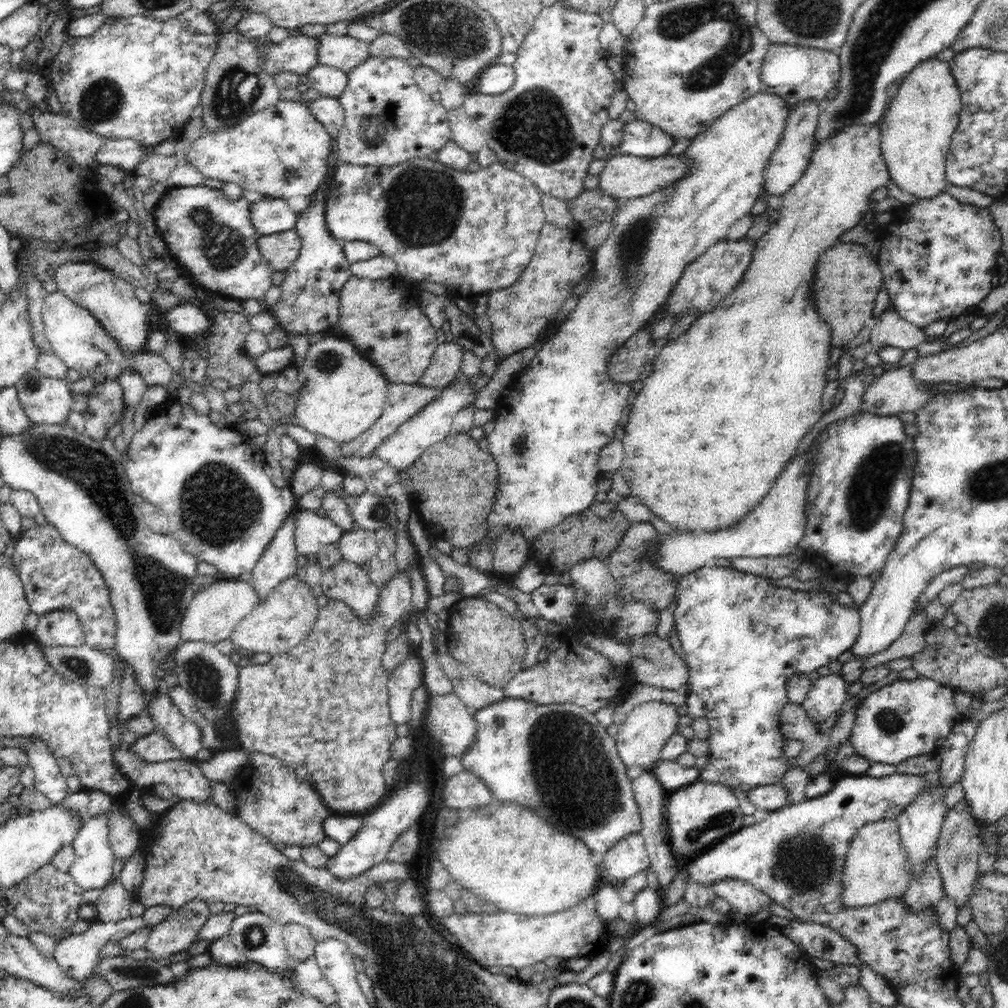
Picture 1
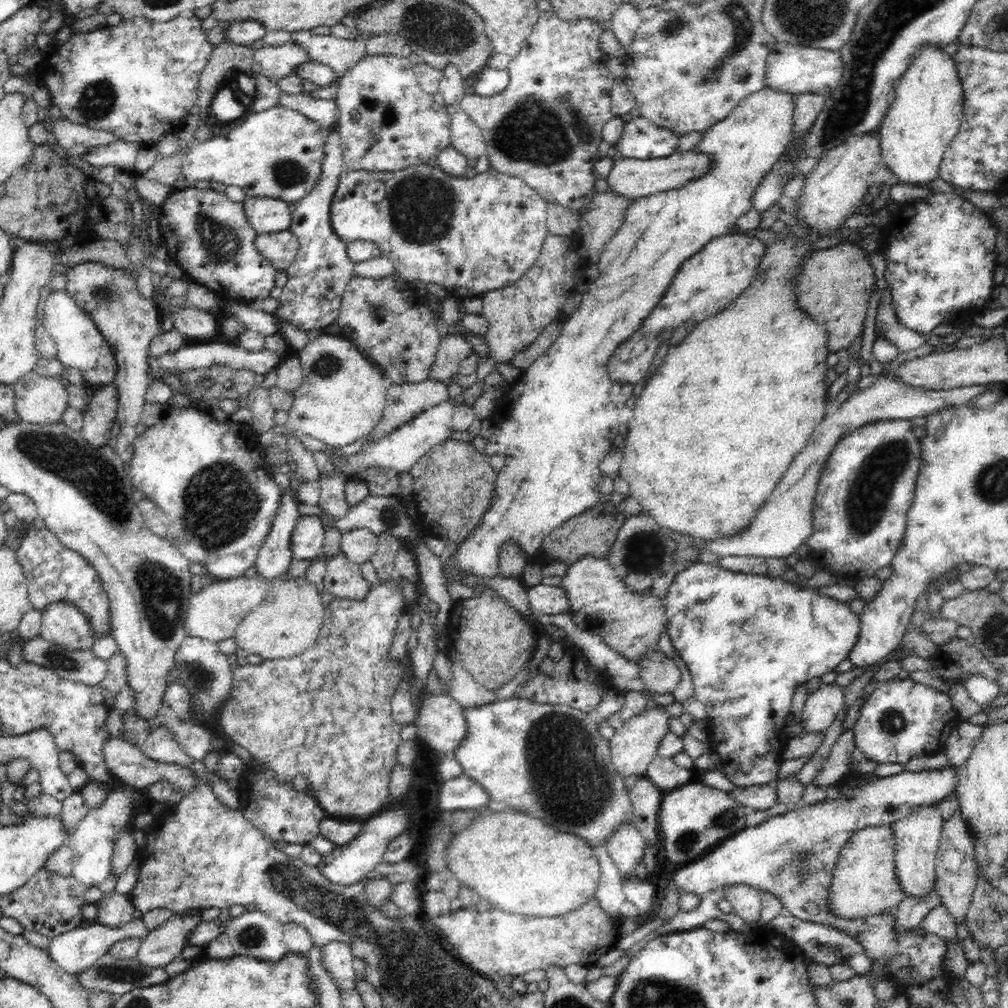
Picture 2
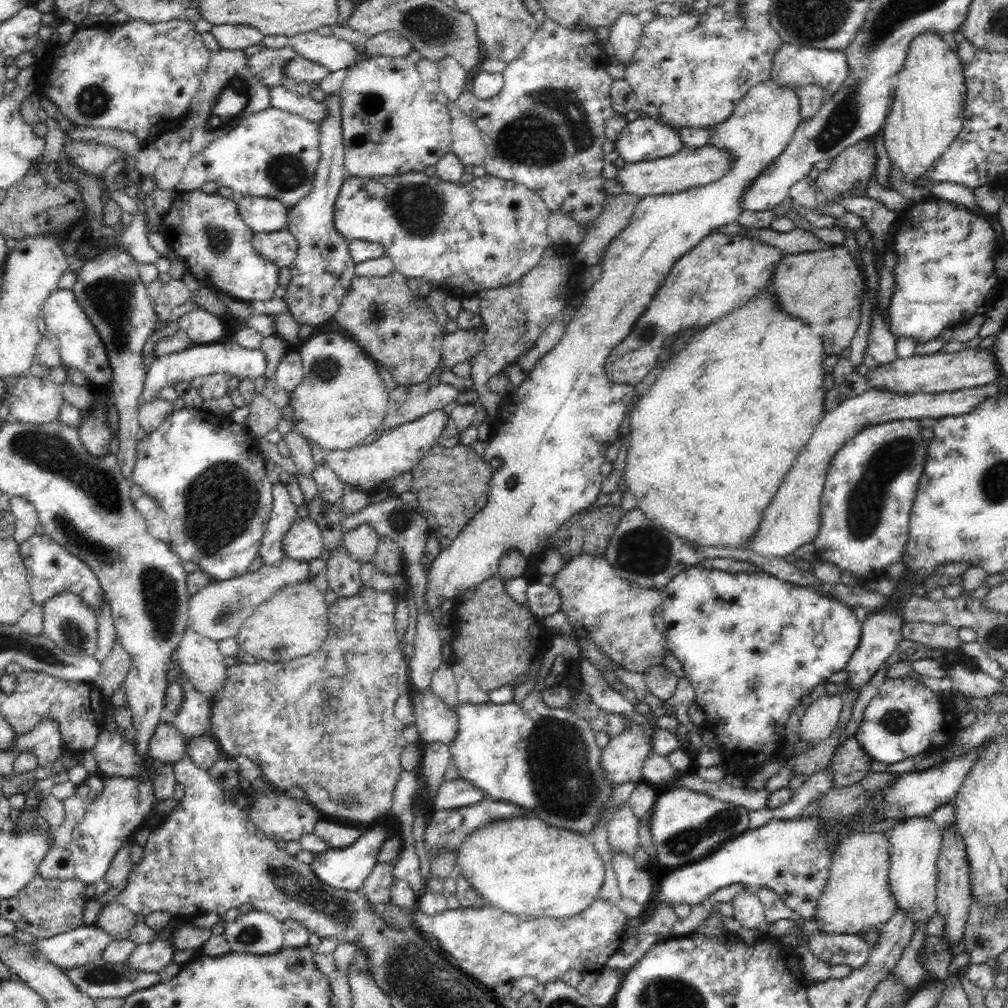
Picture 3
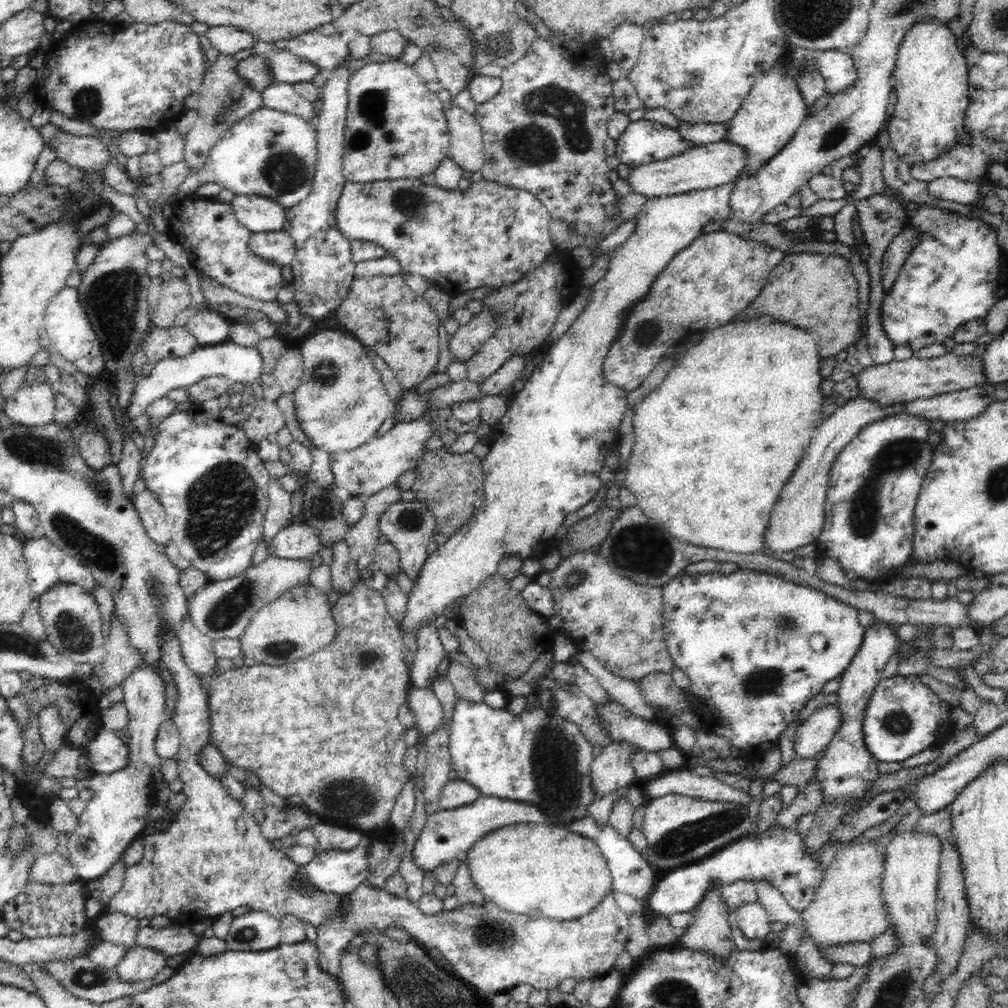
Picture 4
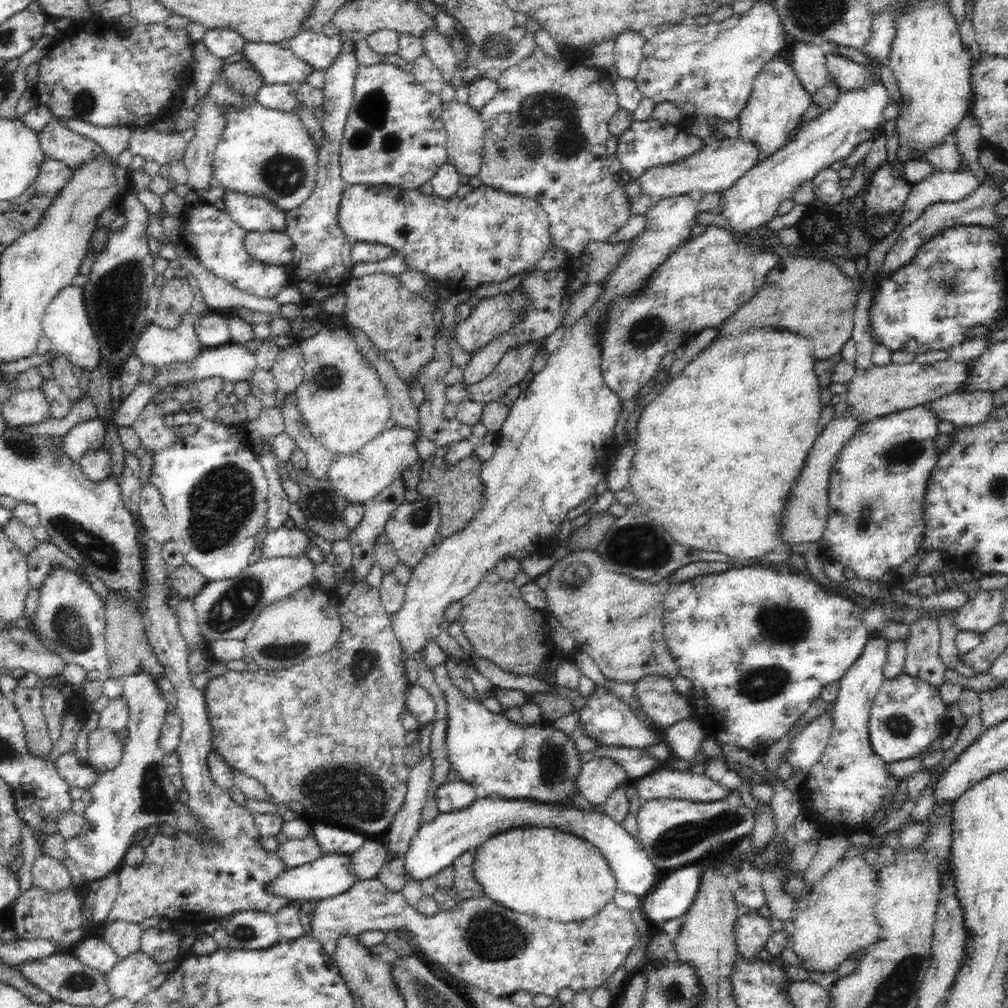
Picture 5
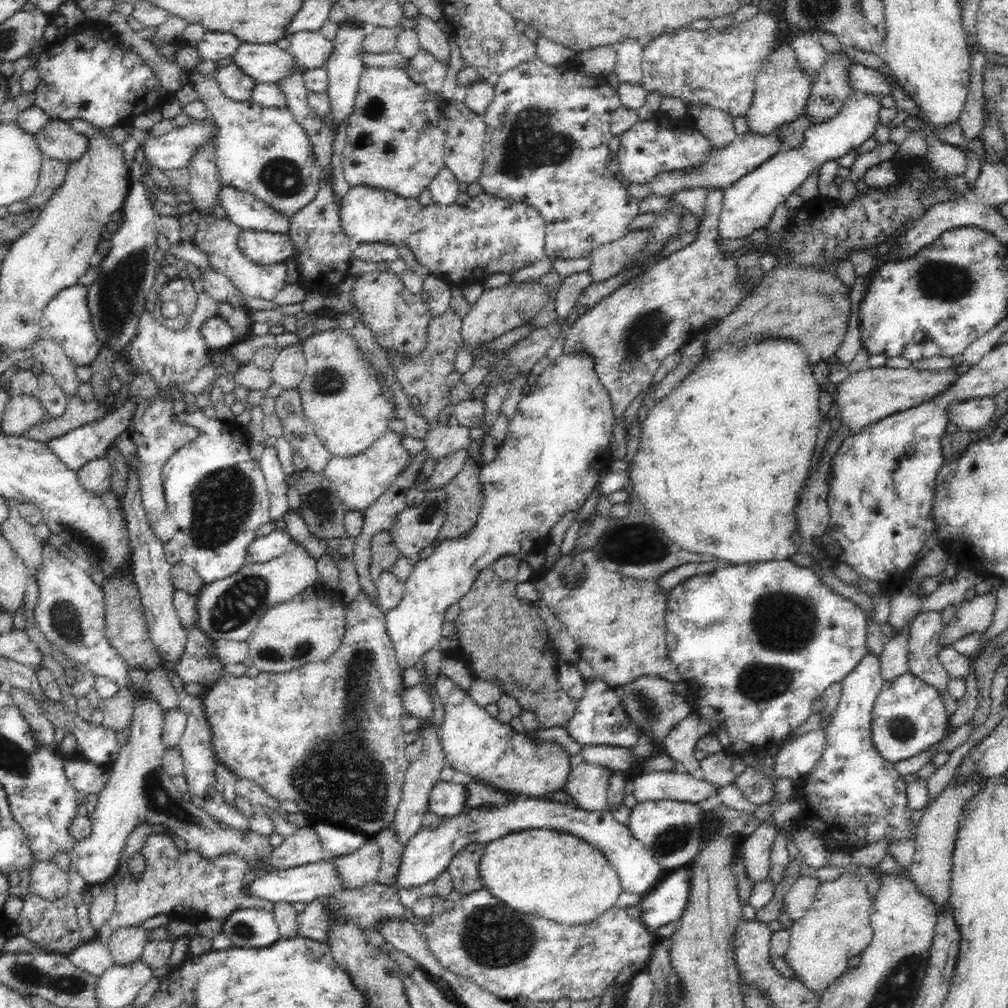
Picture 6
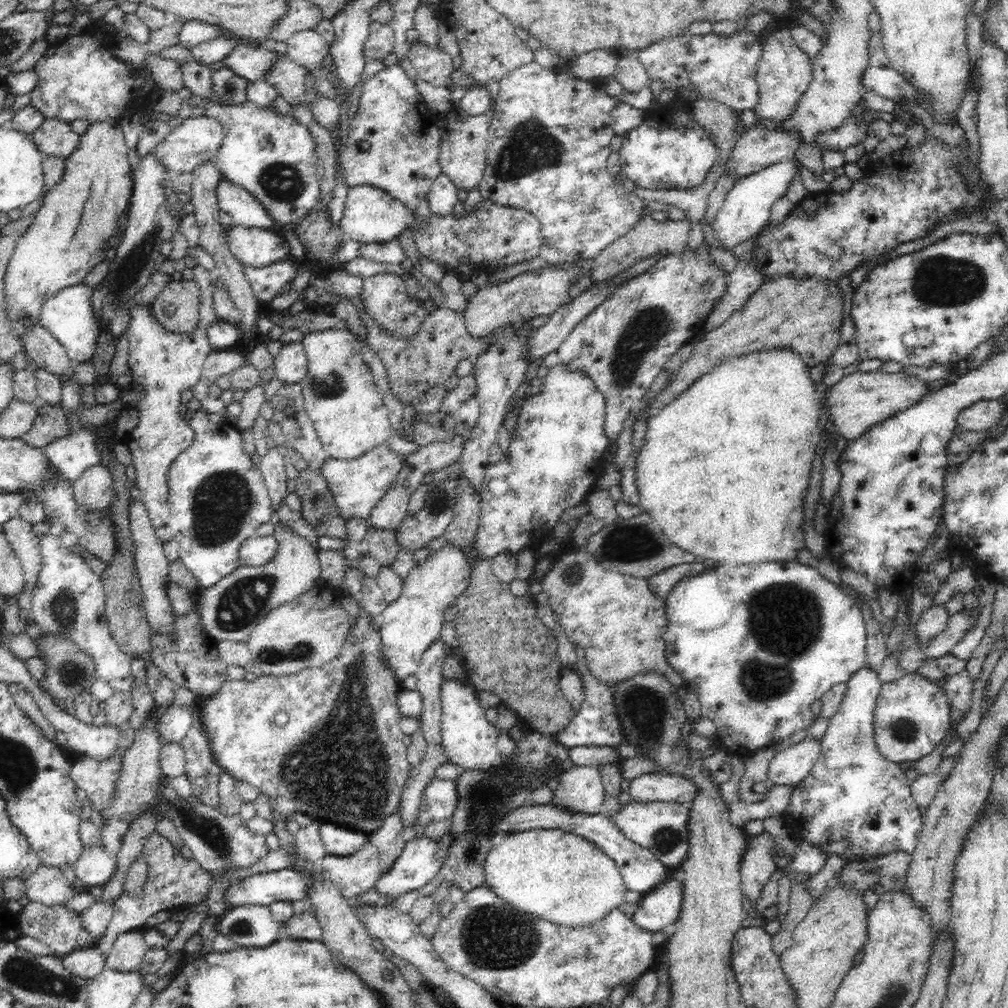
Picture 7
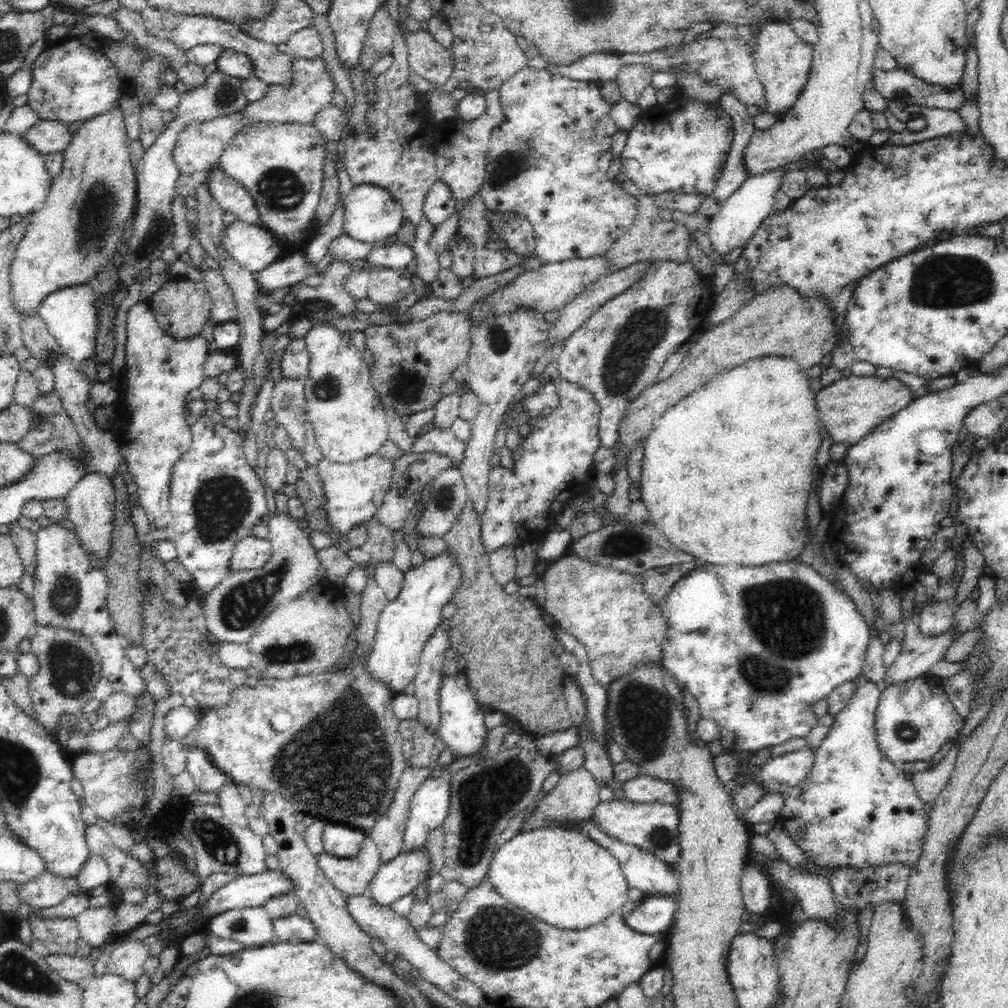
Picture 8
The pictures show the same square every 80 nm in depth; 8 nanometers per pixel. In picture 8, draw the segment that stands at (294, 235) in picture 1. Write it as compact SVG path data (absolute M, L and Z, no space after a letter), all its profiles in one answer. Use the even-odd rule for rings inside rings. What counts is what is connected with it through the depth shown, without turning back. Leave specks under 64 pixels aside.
M235 221L221 234L224 250L250 272L260 272L289 253L273 234L259 225Z

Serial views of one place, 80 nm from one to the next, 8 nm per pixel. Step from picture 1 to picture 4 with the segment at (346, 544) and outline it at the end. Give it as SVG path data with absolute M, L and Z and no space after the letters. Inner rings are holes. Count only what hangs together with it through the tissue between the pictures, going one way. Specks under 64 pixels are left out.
M393 484L366 497L362 518L347 530L344 540L348 543L352 561L356 563L358 571L361 572L373 562L376 545L382 538L378 518L386 506L401 500L400 491L400 487Z

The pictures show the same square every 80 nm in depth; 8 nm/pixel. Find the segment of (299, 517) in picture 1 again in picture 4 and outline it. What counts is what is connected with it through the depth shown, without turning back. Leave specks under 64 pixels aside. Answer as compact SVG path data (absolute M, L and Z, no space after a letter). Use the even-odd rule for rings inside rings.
M303 521L285 526L269 542L270 555L277 560L309 561L322 545L317 534L316 528Z

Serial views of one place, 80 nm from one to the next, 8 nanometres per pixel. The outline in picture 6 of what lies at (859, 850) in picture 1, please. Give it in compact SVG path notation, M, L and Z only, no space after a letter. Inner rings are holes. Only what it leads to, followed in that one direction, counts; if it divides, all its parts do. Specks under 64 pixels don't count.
M847 872L831 880L820 883L810 908L806 914L793 922L791 926L791 935L789 947L783 954L788 968L794 971L797 979L808 990L813 990L818 994L824 994L824 990L840 978L848 970L848 960L852 956L860 955L861 952L870 944L873 937L873 930L870 922L870 913L873 905L873 899L866 889L867 877L856 875L854 872Z

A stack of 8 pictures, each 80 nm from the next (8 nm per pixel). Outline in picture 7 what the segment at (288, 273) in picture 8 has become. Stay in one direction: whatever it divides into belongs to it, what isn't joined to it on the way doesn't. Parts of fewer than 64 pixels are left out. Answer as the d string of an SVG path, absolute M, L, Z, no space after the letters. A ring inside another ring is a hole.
M288 256L288 258L282 259L280 262L262 268L252 268L242 264L246 279L250 281L258 302L267 305L269 300L278 295L278 291L285 284L292 282L296 278L299 268L294 261L294 258Z

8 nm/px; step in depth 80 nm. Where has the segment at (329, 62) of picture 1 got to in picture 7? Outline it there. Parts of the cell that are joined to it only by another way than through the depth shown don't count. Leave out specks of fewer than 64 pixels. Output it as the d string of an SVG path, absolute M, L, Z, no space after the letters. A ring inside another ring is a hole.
M314 29L303 30L288 38L286 54L308 70L321 69L330 47Z

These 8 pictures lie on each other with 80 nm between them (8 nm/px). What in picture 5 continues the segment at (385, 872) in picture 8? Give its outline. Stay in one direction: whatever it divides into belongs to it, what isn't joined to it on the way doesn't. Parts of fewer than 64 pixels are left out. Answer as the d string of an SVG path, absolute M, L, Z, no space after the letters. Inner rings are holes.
M483 795L462 810L439 812L432 822L423 822L420 825L404 856L405 877L425 881L436 876L442 868L453 864L456 858L467 850L476 849L482 842L498 834L524 826L559 829L561 832L574 834L598 848L608 861L616 879L616 886L622 892L645 897L661 879L655 864L639 841L632 838L622 825L616 823L604 811L584 811L560 803Z

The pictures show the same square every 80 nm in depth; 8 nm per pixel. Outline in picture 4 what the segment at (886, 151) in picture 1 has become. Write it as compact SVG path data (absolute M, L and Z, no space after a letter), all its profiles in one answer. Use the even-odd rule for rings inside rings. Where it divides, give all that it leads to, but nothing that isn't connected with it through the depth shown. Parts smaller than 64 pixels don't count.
M920 19L904 33L892 76L898 102L896 102L894 114L888 119L888 131L890 146L908 166L937 158L938 154L942 154L942 150L955 144L956 136L963 130L965 113L969 106L968 70L966 57L958 46L958 37L954 35L948 22L944 23L938 19L927 21Z

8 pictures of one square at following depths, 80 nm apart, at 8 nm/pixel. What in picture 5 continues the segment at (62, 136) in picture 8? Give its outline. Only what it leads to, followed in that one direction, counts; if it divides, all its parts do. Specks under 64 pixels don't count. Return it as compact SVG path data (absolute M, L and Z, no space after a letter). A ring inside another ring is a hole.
M55 117L37 134L45 157L62 162L72 169L105 153L98 143L68 130Z

